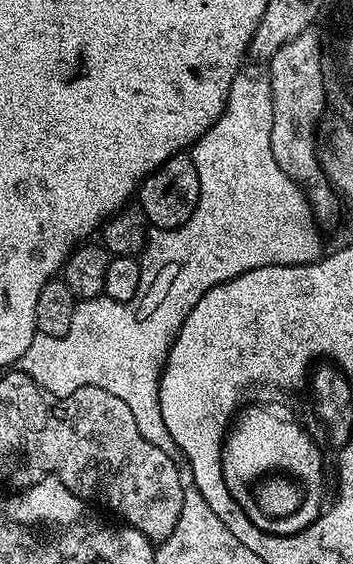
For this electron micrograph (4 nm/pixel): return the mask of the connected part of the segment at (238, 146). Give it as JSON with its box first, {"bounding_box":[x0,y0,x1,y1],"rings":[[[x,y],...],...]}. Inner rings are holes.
{"bounding_box":[21,65,325,455],"rings":[[[244,65],[229,88],[223,115],[196,140],[189,154],[197,168],[197,180],[201,180],[197,208],[187,223],[176,230],[152,229],[148,233],[147,244],[139,258],[141,284],[137,284],[137,296],[118,304],[109,304],[103,296],[80,301],[64,338],[36,333],[33,344],[25,348],[25,356],[21,359],[23,373],[58,398],[77,392],[82,386],[113,392],[113,396],[118,396],[129,407],[129,412],[133,412],[133,420],[137,420],[137,428],[149,444],[157,444],[157,448],[169,455],[176,453],[173,436],[169,436],[165,420],[161,420],[159,377],[163,375],[163,363],[171,345],[197,300],[215,286],[250,270],[266,266],[304,266],[316,262],[325,253],[323,235],[311,206],[299,198],[299,188],[291,186],[285,172],[281,172],[281,164],[273,158],[273,118],[270,77],[255,66]]]}

